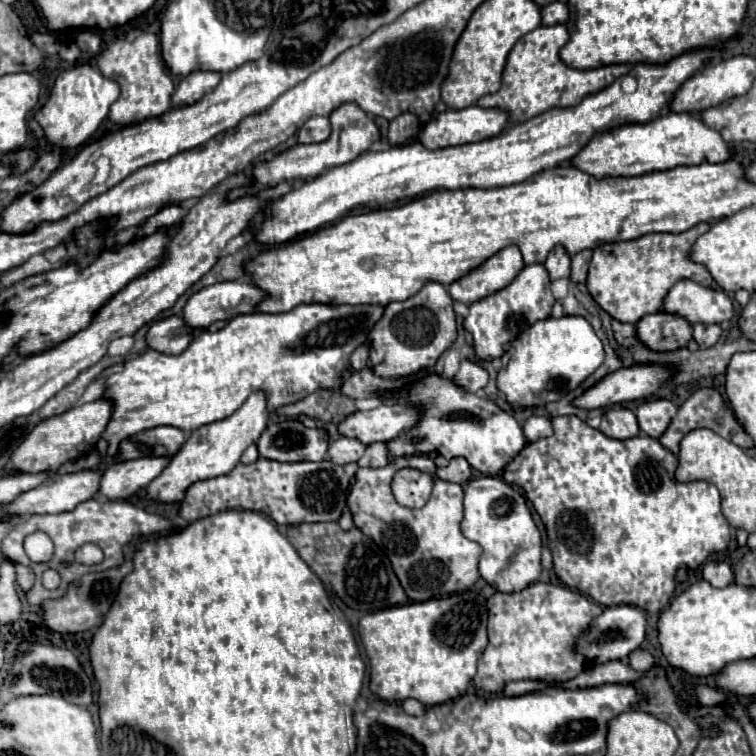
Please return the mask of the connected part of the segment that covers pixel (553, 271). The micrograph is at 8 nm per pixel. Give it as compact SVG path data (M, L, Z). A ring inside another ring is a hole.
M556 246L548 254L544 268L548 270L548 276L550 276L552 282L560 280L560 278L568 278L570 276L570 256L568 256L568 252L562 246Z

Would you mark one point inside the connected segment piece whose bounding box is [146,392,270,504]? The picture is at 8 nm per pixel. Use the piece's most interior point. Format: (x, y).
(212, 450)

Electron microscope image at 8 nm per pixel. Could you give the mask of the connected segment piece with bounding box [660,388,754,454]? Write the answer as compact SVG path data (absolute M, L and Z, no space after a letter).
M700 388L700 390L696 390L696 392L678 408L678 414L676 414L676 418L672 420L672 426L668 426L668 430L662 434L660 442L662 442L662 446L666 446L666 448L672 450L674 454L678 454L682 438L684 438L690 430L696 430L696 428L714 430L716 434L720 434L722 438L730 440L732 444L736 444L736 446L740 446L740 448L744 448L744 450L754 448L752 438L744 432L742 424L734 418L732 410L726 406L724 398L720 396L720 392L718 392L716 388Z

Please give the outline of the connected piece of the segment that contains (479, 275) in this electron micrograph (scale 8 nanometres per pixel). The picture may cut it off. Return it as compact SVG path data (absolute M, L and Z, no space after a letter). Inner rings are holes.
M508 246L498 254L494 254L492 258L488 258L482 266L478 266L464 278L452 282L448 286L448 292L458 302L474 304L506 288L522 268L524 268L524 260L518 246Z

